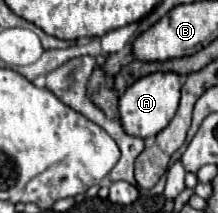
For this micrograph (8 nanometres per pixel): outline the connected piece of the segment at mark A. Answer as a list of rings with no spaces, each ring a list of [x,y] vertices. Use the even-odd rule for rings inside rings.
[[[156,72],[156,74],[144,76],[138,82],[134,82],[120,96],[120,102],[118,102],[118,116],[120,116],[120,124],[122,124],[124,132],[130,136],[148,140],[148,138],[154,138],[160,130],[164,130],[178,110],[180,86],[182,86],[182,80],[174,72],[166,72],[166,74]]]

